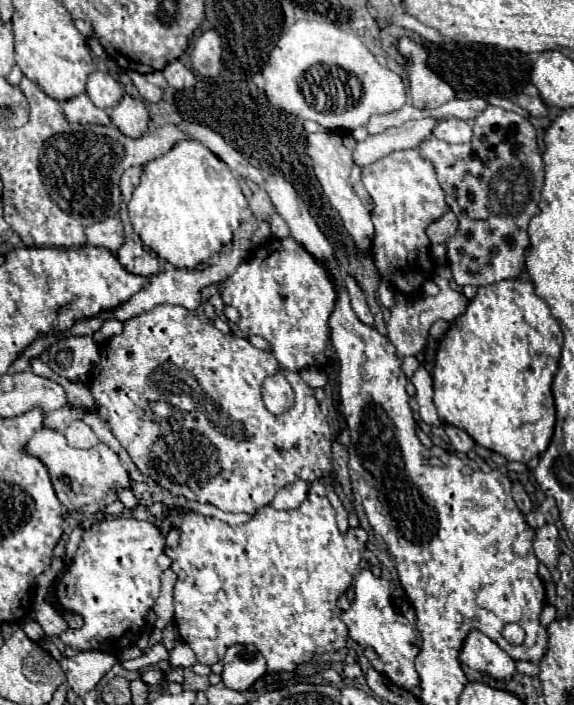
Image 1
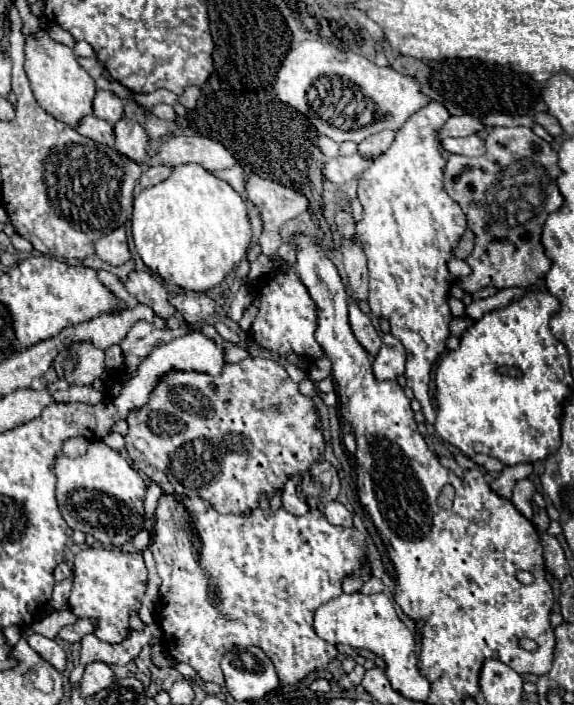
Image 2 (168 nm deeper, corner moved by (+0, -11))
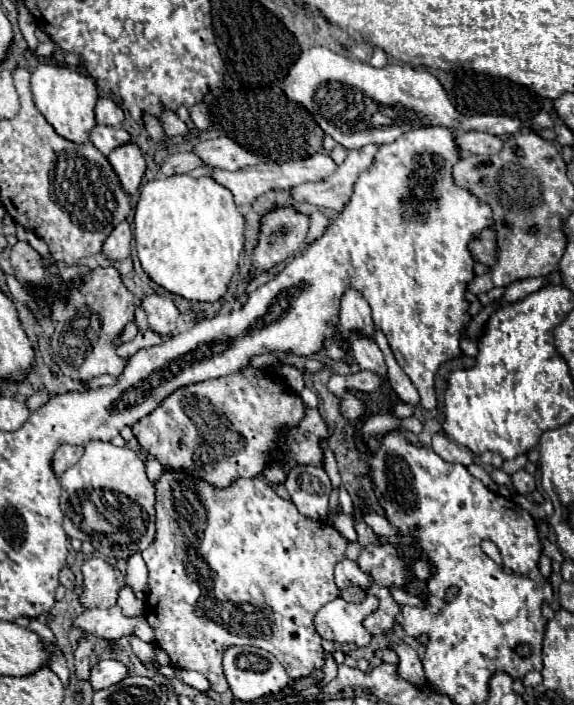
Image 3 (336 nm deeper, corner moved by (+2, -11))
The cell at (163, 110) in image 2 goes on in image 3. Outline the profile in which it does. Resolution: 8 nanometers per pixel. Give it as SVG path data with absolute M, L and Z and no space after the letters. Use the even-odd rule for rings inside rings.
M164 111L162 113L162 127L164 127L166 135L186 135L188 133L186 123L180 121L174 111Z

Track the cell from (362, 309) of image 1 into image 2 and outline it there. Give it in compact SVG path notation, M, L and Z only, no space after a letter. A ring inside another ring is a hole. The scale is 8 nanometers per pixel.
M350 299L348 305L350 305L350 325L352 325L354 337L366 347L366 351L370 355L376 355L382 341L380 341L380 335L376 333L374 325L370 321L370 317L360 309L360 305L354 299Z

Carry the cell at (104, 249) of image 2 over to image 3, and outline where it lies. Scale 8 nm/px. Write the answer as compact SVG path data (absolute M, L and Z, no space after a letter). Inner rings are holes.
M122 221L120 225L114 227L114 231L110 233L110 237L104 241L102 253L116 261L116 259L126 259L130 257L130 243L132 243L132 231L128 221Z

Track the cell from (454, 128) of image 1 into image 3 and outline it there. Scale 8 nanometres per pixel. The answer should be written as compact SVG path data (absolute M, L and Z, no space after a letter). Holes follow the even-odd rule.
M468 131L468 133L460 133L456 135L456 143L462 151L470 151L470 153L478 153L478 155L496 155L502 151L504 141L496 135L490 133L480 133L480 131Z

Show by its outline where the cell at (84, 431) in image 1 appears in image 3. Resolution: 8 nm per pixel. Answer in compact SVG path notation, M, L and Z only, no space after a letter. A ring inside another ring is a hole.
M60 445L52 457L52 471L56 473L56 477L60 477L68 467L72 467L82 453L84 449L78 445Z

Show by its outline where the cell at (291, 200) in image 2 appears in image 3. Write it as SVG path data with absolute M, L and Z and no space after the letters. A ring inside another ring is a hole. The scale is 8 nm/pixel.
M366 145L362 149L348 151L346 161L336 169L336 173L316 183L304 183L292 187L292 197L296 201L308 201L318 207L340 211L348 203L358 175L372 165L376 151L378 145Z

